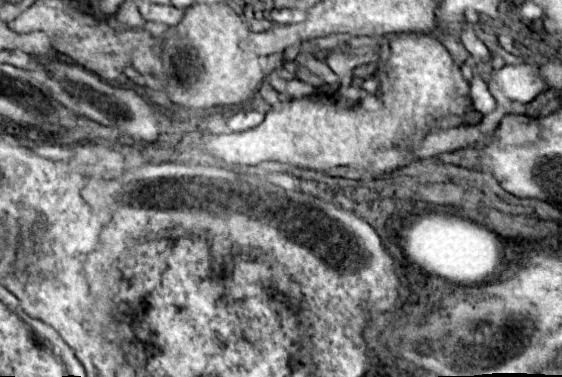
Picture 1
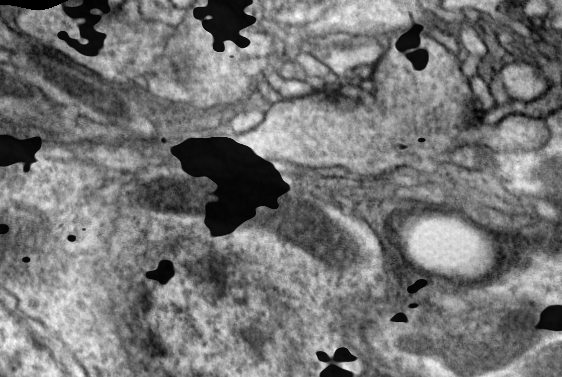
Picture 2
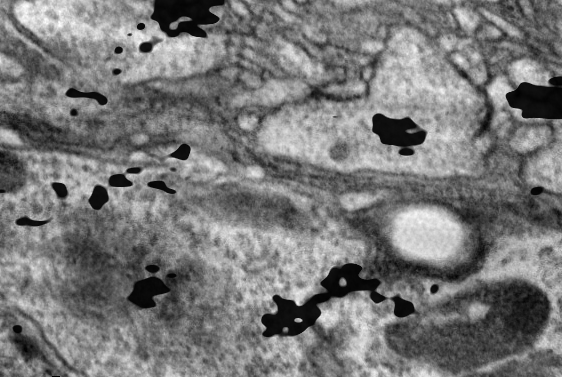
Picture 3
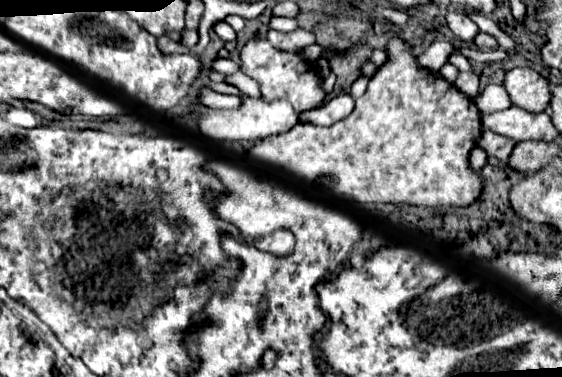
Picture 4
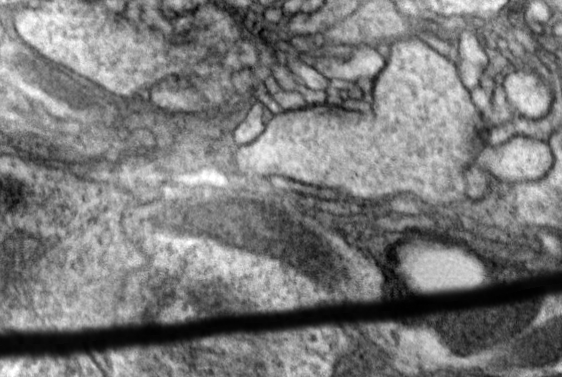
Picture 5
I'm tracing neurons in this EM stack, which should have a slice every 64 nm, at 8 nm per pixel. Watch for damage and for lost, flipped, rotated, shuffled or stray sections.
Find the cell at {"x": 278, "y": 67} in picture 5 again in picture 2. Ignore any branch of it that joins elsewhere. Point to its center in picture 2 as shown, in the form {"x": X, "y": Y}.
{"x": 289, "y": 70}

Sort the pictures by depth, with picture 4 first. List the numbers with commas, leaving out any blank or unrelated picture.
4, 3, 5, 2, 1

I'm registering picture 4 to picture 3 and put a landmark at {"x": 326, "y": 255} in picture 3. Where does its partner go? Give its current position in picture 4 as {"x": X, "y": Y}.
{"x": 340, "y": 232}

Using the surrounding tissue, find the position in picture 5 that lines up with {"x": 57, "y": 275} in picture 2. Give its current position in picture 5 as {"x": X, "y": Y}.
{"x": 61, "y": 309}

